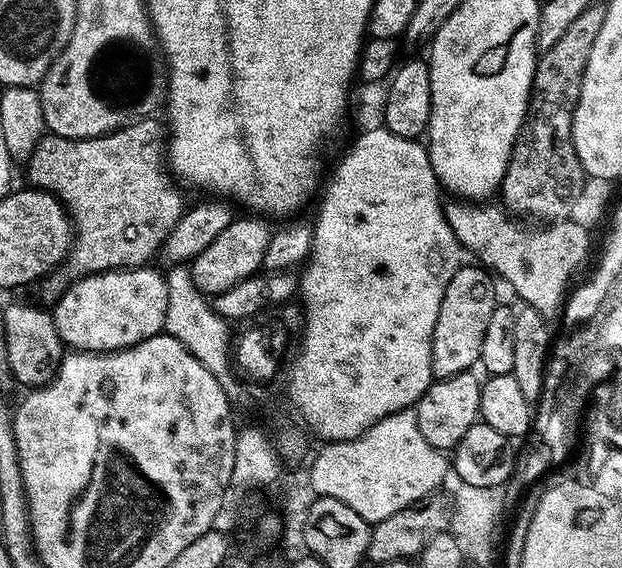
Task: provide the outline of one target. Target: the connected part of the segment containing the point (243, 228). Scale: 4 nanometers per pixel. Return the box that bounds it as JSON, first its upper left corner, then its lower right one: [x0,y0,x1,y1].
[191,214,272,297]

